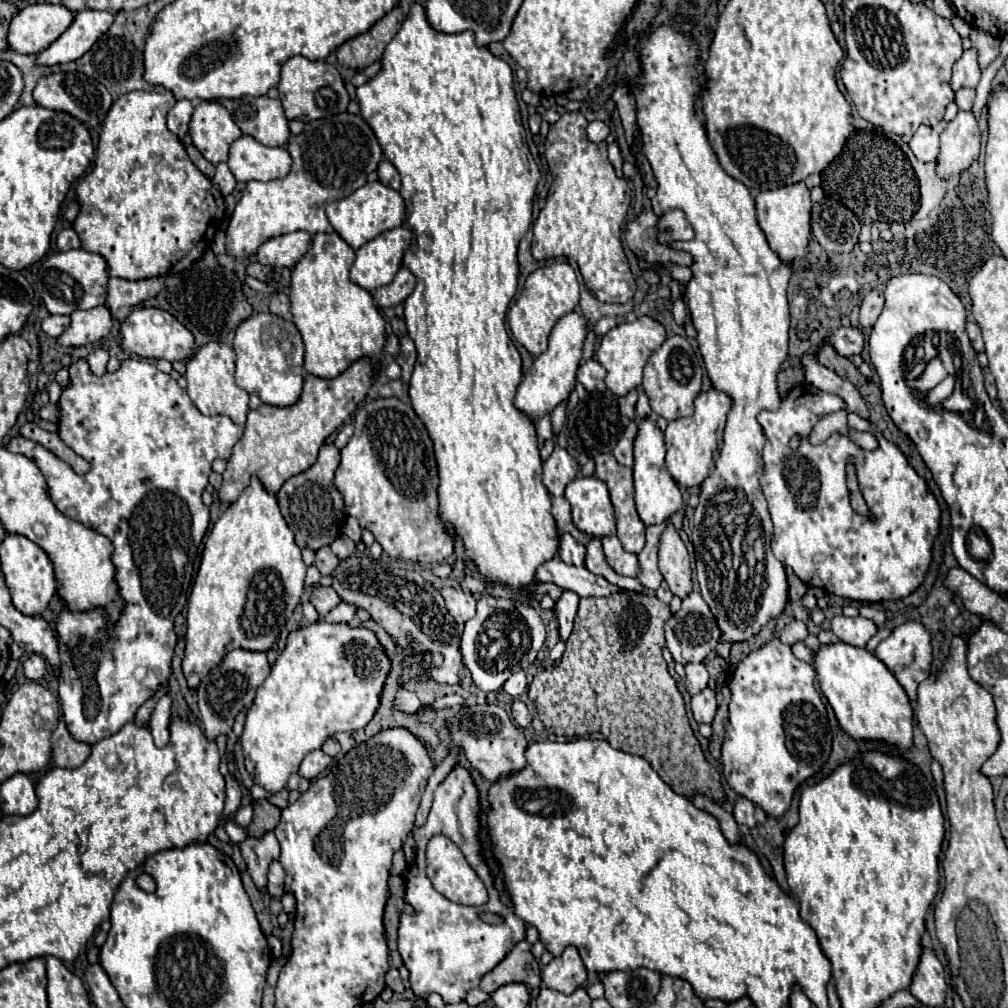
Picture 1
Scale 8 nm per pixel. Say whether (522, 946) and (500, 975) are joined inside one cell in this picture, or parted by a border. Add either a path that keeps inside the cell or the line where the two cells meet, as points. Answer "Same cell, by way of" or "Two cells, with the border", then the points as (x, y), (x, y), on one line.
Same cell, by way of (512, 961)

